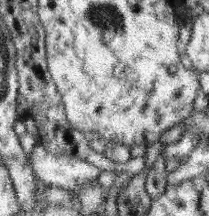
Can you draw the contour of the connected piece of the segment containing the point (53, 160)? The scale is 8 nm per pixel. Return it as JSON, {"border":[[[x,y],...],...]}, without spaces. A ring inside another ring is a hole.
{"border":[[[43,145],[36,146],[35,155],[35,161],[28,160],[28,163],[30,163],[30,167],[36,166],[36,170],[32,170],[32,173],[35,173],[36,180],[44,183],[46,187],[60,187],[60,189],[77,191],[86,182],[98,180],[101,172],[100,168],[83,158],[72,156],[72,154],[50,153]]]}

